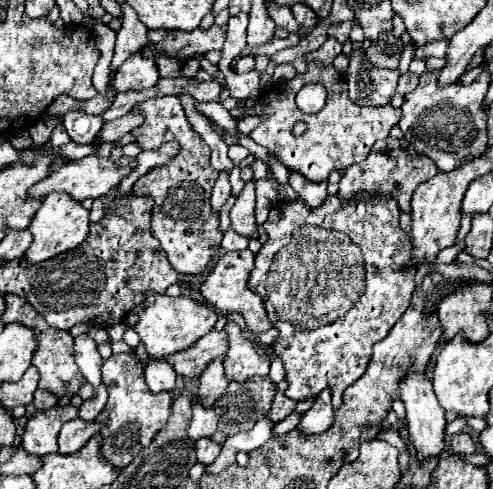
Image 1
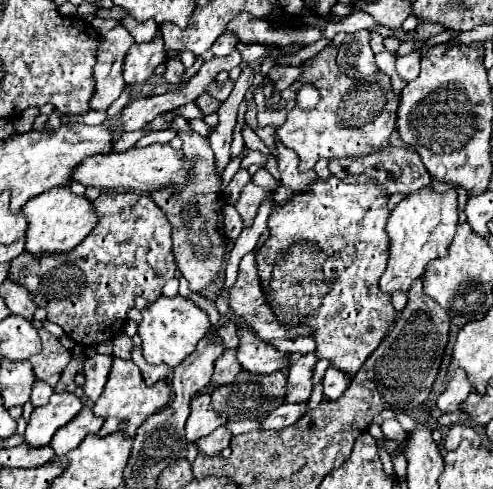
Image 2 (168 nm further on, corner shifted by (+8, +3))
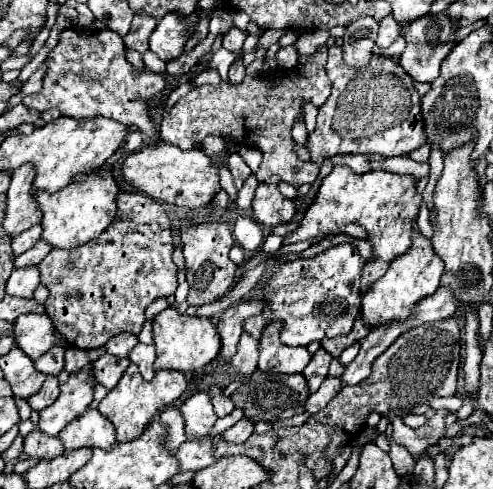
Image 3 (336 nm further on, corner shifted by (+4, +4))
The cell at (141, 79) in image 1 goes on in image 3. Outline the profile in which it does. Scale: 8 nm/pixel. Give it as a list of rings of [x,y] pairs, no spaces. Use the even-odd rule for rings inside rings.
[[[164,16],[156,30],[150,36],[150,50],[164,62],[178,58],[184,54],[184,20],[192,20],[192,16]]]

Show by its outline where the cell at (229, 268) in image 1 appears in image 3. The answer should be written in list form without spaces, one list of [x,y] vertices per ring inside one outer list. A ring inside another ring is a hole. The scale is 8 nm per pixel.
[[[338,244],[310,260],[284,262],[262,286],[272,320],[282,322],[280,342],[286,346],[306,346],[308,342],[348,334],[362,306],[360,270],[364,258],[358,256],[352,244]]]

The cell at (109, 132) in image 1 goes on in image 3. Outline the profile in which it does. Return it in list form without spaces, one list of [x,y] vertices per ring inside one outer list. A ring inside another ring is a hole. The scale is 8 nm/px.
[[[266,30],[262,36],[260,36],[260,40],[258,40],[258,44],[256,44],[256,50],[258,48],[268,48],[270,44],[274,44],[276,40],[280,40],[280,36],[284,36],[288,30]]]

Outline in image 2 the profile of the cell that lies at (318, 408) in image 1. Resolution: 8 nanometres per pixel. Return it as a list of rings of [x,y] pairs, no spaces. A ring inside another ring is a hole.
[[[328,369],[324,375],[324,395],[328,399],[338,399],[346,387],[350,385],[348,377],[344,377],[344,373],[340,373],[340,369]]]

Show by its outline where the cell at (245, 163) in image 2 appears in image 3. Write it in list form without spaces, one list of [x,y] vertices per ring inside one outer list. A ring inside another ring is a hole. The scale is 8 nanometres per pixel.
[[[232,152],[228,160],[230,160],[228,168],[230,168],[232,176],[234,176],[234,184],[236,184],[236,188],[240,188],[240,184],[252,174],[252,170],[248,168],[248,164],[244,162],[244,158],[238,152]]]

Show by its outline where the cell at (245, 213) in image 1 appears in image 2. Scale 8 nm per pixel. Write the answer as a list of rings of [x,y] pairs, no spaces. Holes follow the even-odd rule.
[[[252,181],[244,187],[244,191],[242,191],[242,195],[240,195],[238,203],[236,203],[236,209],[238,209],[238,213],[240,213],[240,217],[242,217],[242,221],[244,221],[246,227],[252,225],[258,207],[260,207],[270,195],[272,195],[270,189],[258,187],[258,185],[254,185]]]

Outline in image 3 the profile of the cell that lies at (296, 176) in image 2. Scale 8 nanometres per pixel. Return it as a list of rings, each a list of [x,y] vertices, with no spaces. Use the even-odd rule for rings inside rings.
[[[322,46],[314,56],[300,58],[298,66],[288,72],[280,72],[282,78],[266,80],[264,76],[250,78],[246,76],[238,86],[232,86],[230,82],[220,82],[218,86],[198,86],[186,96],[182,96],[168,112],[162,114],[160,122],[160,140],[176,144],[178,148],[190,150],[196,142],[202,142],[208,134],[218,136],[242,136],[240,142],[254,146],[262,152],[262,164],[256,172],[256,178],[260,182],[268,180],[270,176],[278,176],[280,180],[302,186],[312,184],[318,178],[320,166],[318,164],[304,164],[294,152],[292,152],[292,124],[294,120],[302,118],[302,102],[308,100],[314,106],[322,106],[324,100],[330,96],[330,80],[324,72],[328,48]]]

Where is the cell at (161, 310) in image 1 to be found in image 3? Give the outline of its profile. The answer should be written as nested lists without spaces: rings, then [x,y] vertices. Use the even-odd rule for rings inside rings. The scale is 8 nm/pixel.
[[[168,306],[152,320],[154,326],[154,346],[156,346],[156,370],[180,370],[190,372],[206,366],[214,360],[220,350],[220,336],[214,324],[206,316],[180,314],[174,306]]]

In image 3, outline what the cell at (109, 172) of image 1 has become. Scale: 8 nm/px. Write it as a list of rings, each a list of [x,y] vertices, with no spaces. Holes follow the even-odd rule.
[[[150,144],[144,146],[138,152],[132,152],[124,164],[122,164],[122,178],[136,190],[144,192],[146,196],[166,202],[166,204],[176,204],[184,208],[200,208],[206,206],[212,196],[220,190],[218,184],[218,170],[212,166],[210,158],[200,152],[200,150],[180,150],[174,144]]]

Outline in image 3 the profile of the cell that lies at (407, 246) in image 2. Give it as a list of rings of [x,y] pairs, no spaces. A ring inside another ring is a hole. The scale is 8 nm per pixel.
[[[416,222],[412,224],[412,228],[414,228],[412,246],[402,256],[392,260],[388,272],[380,280],[376,280],[362,298],[362,316],[368,326],[380,324],[380,322],[390,322],[390,320],[406,320],[410,316],[416,300],[438,290],[440,276],[444,272],[444,264],[442,264],[440,256],[436,256],[430,240],[426,236],[422,236]]]

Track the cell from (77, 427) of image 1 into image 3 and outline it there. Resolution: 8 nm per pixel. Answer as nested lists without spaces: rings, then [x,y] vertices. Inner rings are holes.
[[[88,408],[82,416],[72,420],[72,424],[68,424],[68,428],[58,434],[58,438],[62,440],[66,452],[84,446],[108,450],[116,442],[112,422],[94,408]]]

